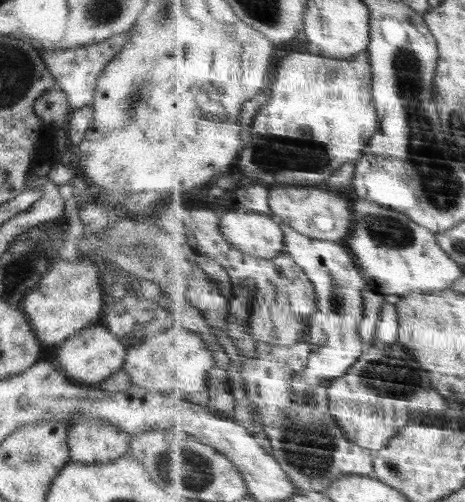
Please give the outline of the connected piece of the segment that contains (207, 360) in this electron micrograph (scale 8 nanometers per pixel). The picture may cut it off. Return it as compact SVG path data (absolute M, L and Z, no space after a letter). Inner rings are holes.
M170 327L145 337L138 347L127 347L126 351L123 367L131 384L162 394L184 392L189 396L194 391L206 391L210 387L210 371L216 367L216 359L206 341L190 328Z

